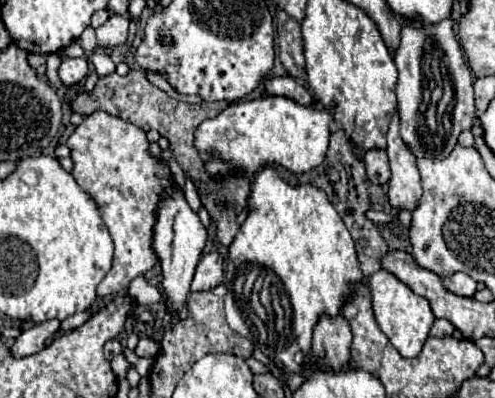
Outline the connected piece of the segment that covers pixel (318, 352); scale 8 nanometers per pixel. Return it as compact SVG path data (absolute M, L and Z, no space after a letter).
M342 314L320 316L318 324L314 326L314 338L312 338L312 350L318 362L334 368L348 364L350 344L352 344L352 332Z

